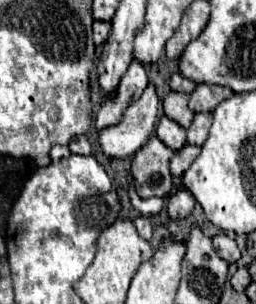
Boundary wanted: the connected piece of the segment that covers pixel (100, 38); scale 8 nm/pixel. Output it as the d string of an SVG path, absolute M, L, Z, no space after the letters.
M95 20L93 22L93 40L95 40L95 46L103 46L107 36L109 36L109 22L99 22Z

